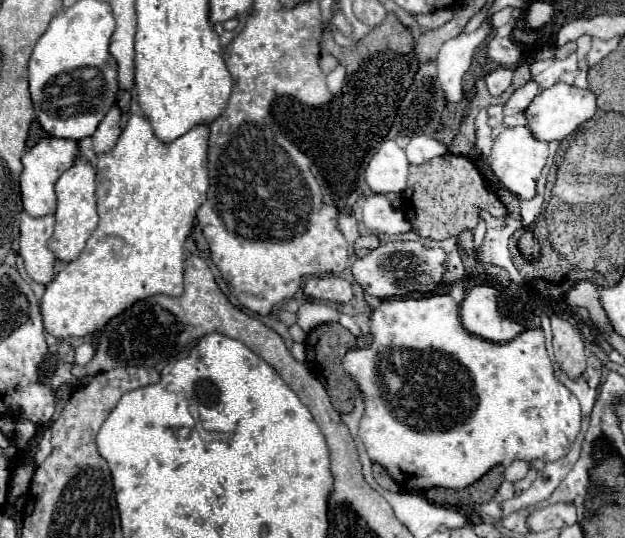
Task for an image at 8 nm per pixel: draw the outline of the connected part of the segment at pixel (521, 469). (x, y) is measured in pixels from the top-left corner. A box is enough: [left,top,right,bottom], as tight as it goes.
[505,460,529,482]

